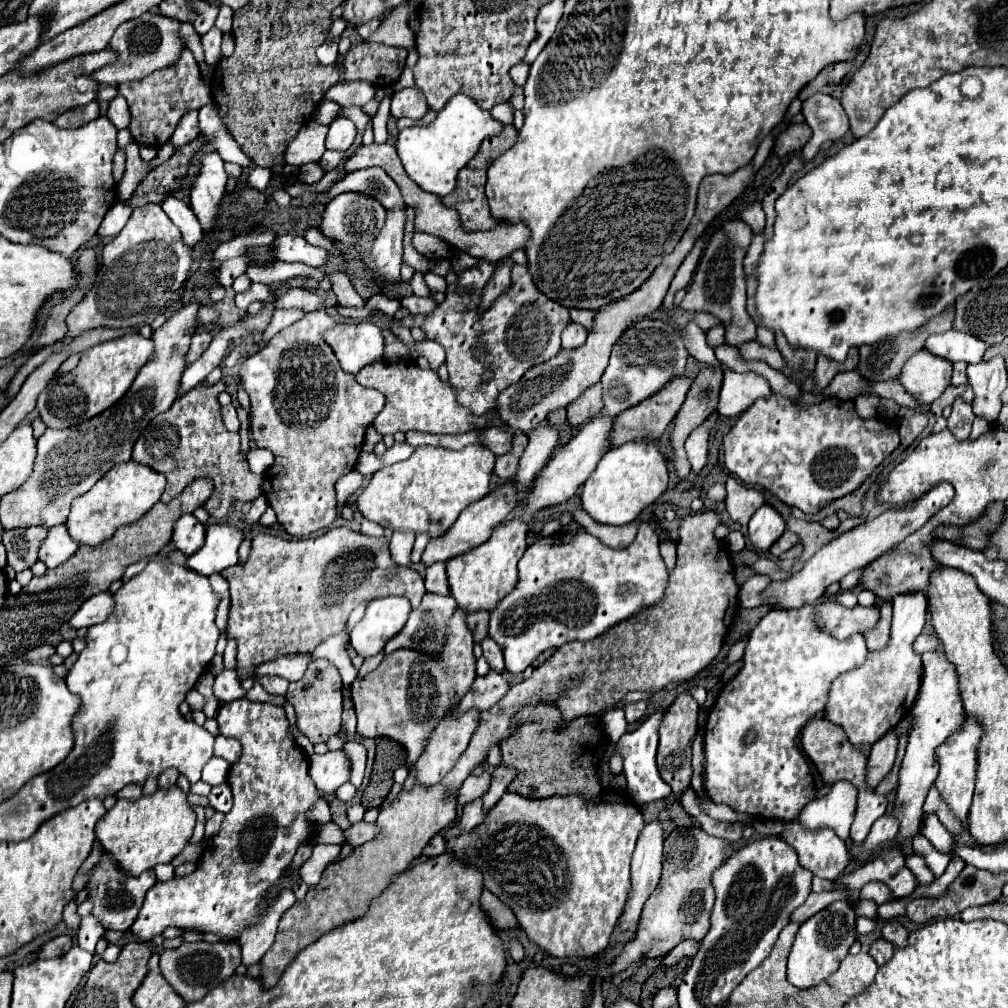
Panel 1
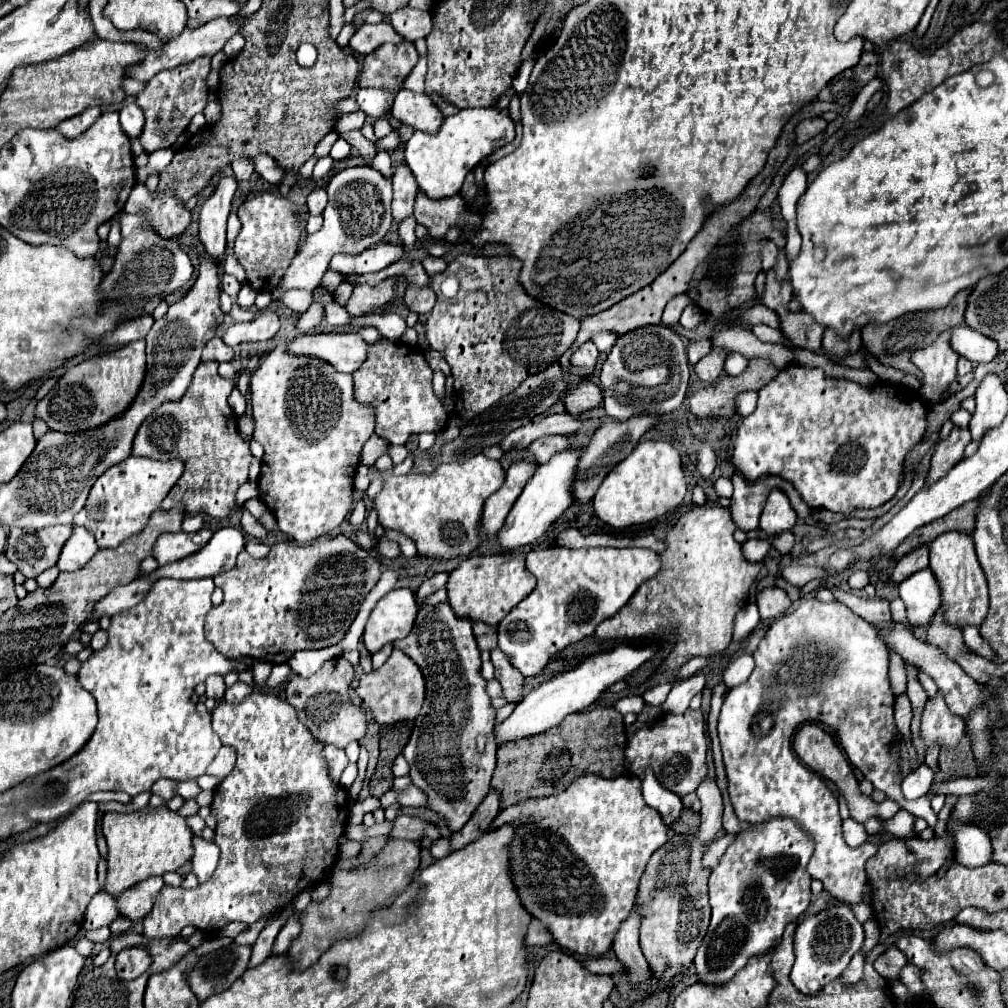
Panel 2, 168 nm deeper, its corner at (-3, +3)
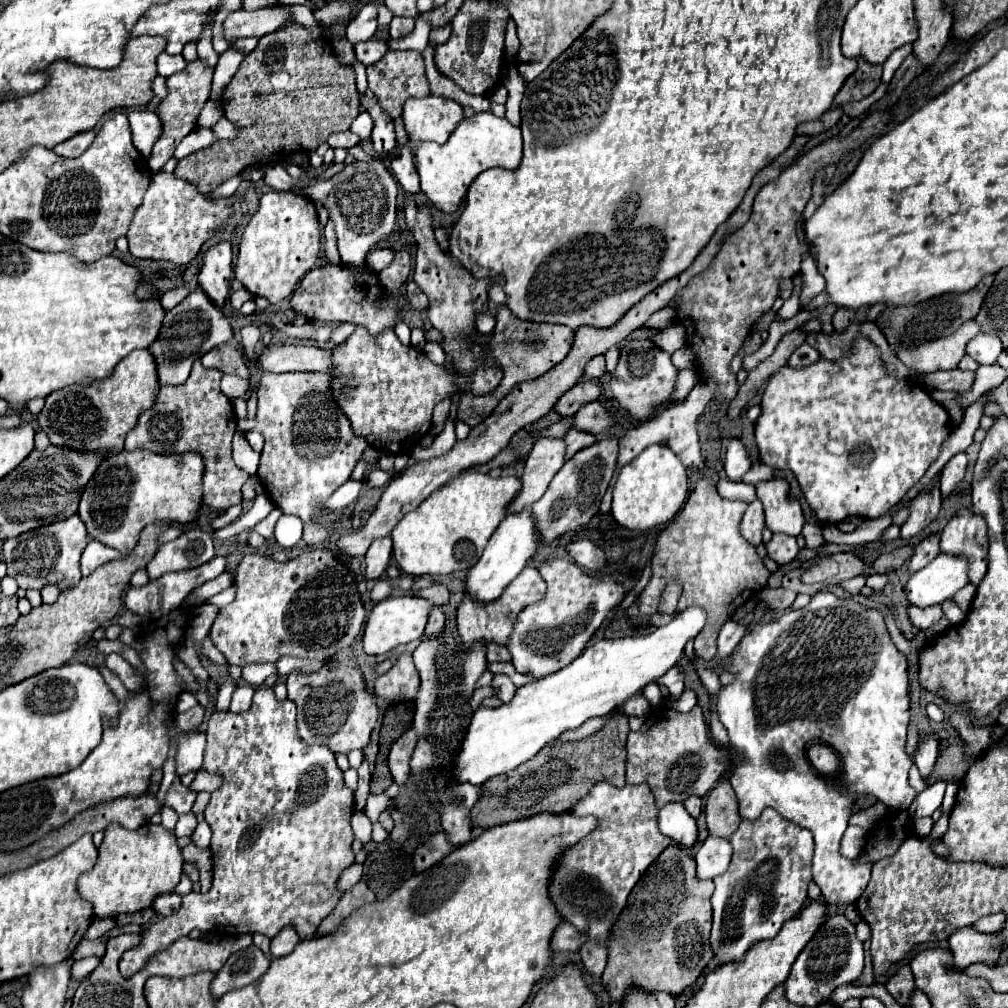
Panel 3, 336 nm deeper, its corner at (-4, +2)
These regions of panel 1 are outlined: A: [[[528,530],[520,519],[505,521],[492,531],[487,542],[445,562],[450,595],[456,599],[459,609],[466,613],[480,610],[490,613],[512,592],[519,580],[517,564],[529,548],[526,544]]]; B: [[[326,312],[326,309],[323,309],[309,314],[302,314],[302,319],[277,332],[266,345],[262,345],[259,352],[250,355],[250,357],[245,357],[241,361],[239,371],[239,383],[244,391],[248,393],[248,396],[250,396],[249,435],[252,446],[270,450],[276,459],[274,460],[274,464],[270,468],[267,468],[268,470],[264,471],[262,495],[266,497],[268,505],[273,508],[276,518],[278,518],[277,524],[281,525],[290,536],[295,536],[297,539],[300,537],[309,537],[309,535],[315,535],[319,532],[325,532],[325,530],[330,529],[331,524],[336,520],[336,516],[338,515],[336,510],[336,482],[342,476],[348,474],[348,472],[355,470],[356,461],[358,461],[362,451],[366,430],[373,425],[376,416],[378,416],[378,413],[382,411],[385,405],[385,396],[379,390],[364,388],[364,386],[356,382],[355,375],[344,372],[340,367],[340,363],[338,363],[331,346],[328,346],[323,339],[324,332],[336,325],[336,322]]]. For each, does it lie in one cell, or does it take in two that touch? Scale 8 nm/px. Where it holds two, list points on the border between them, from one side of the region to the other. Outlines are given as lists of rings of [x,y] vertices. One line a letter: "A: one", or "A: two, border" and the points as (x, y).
A: one
B: one

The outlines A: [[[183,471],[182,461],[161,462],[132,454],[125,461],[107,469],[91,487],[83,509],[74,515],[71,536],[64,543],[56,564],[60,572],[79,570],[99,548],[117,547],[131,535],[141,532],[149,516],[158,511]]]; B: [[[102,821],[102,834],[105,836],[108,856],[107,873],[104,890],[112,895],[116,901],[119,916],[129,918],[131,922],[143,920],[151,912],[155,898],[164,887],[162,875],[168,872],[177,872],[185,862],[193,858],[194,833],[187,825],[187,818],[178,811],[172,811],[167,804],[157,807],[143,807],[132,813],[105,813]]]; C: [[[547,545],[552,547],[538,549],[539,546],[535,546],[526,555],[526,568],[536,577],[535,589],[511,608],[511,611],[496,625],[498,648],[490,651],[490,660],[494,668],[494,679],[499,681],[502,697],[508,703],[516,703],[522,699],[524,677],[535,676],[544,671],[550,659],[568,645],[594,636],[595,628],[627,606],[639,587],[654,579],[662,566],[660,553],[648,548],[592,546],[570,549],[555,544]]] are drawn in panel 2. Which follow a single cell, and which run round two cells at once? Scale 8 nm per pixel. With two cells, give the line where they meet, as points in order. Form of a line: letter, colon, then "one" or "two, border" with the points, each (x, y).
A: two, border (74, 525), (83, 526), (94, 537), (96, 544), (100, 547)
B: two, border (161, 876), (148, 876), (128, 886), (114, 898)
C: two, border (498, 648), (510, 662), (524, 676)

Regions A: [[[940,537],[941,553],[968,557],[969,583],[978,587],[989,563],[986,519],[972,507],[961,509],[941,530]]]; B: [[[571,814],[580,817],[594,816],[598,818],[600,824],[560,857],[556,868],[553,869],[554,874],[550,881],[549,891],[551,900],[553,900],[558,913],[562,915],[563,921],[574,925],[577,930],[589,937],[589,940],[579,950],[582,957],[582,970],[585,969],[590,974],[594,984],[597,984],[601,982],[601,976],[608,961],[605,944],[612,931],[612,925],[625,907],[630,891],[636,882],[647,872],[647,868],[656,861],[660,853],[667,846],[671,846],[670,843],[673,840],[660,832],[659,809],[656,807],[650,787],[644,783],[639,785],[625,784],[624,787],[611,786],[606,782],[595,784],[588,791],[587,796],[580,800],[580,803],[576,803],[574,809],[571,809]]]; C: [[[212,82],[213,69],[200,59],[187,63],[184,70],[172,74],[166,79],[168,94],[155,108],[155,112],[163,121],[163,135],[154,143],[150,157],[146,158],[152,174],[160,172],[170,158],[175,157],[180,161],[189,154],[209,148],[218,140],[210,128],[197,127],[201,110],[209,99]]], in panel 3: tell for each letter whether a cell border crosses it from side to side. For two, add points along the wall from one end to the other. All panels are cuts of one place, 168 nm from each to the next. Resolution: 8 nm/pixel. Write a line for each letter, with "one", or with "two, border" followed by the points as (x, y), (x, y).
A: one
B: one
C: two, border (197, 127), (176, 146), (173, 151), (174, 156)

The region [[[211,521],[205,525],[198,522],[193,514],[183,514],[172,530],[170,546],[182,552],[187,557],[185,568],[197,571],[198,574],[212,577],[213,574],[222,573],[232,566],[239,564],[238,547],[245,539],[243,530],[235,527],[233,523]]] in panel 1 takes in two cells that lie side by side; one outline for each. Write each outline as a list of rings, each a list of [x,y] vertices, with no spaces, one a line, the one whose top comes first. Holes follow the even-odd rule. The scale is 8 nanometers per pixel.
[[[183,514],[172,530],[170,546],[186,557],[193,555],[205,542],[207,525],[198,522],[193,514]]]
[[[211,521],[207,524],[204,544],[198,549],[196,553],[187,557],[185,568],[197,571],[198,574],[212,577],[213,574],[222,573],[232,566],[239,564],[238,561],[238,547],[245,539],[243,530],[235,527],[233,523],[226,524],[224,522]]]

